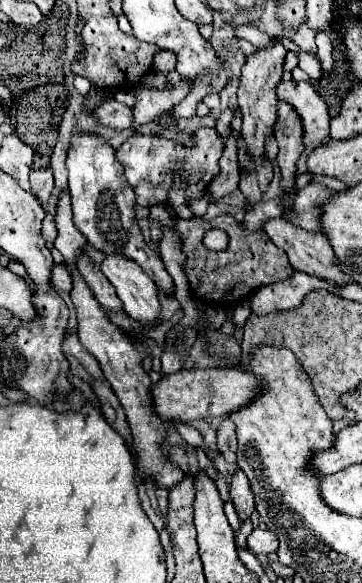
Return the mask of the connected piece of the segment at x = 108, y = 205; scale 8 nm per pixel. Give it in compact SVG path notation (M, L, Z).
M73 135L67 169L75 227L85 235L89 245L103 255L123 255L135 261L155 281L159 291L173 295L175 285L171 275L165 271L161 257L143 241L143 235L135 225L135 195L125 181L123 165L115 159L115 149L97 135Z

